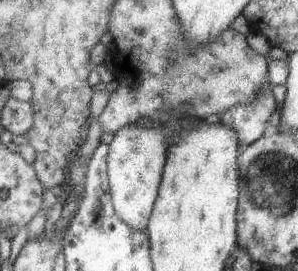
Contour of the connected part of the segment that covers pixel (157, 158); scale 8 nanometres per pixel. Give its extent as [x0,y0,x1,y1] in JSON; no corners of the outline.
[107,125,166,230]

